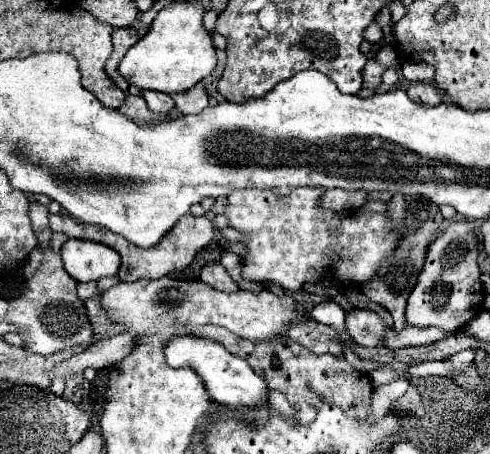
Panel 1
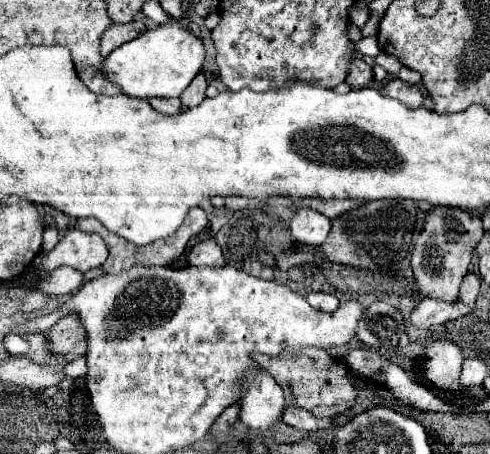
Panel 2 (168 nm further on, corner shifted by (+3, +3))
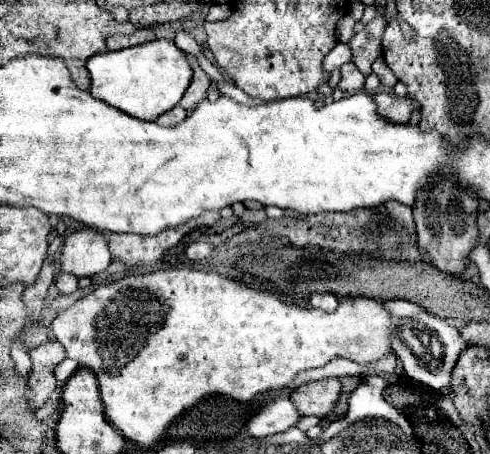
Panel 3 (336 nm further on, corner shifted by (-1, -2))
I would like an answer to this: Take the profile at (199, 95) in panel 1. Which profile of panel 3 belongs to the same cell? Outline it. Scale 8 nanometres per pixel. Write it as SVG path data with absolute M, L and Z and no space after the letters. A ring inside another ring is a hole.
M189 56L189 62L191 62L191 66L193 66L195 76L193 76L193 82L191 82L189 90L185 92L185 96L183 96L181 102L179 102L185 110L191 110L191 108L195 108L195 104L199 104L201 100L205 100L207 90L209 90L209 86L211 86L211 78L209 78L209 76L205 74L205 70L199 66L197 58L195 58L195 56Z

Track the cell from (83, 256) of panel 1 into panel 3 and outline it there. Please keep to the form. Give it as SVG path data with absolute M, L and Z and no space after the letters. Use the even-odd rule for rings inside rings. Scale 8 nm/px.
M83 228L65 238L63 254L59 258L61 270L77 278L95 276L111 264L111 254L105 236L99 230Z

